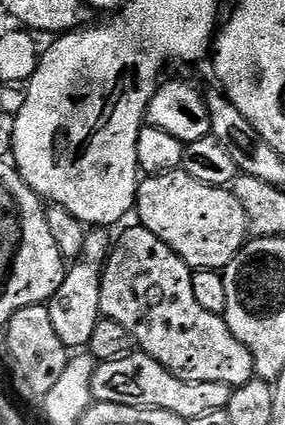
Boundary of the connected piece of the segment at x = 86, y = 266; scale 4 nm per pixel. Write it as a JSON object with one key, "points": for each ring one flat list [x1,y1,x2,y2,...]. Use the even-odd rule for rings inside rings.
{"points":[[92,228,84,234,79,258,75,261,77,263,66,270,57,293,47,302,53,329,56,330,61,343,71,351,86,348,101,318,100,277,111,245,111,236,108,234,110,232,104,228]]}

